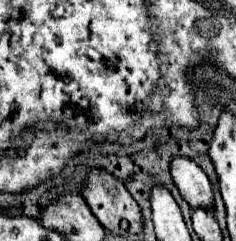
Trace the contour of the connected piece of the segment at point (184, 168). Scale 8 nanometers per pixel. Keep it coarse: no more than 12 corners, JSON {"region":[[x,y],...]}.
{"region":[[189,157],[171,161],[173,181],[191,207],[213,207],[205,171]]}

